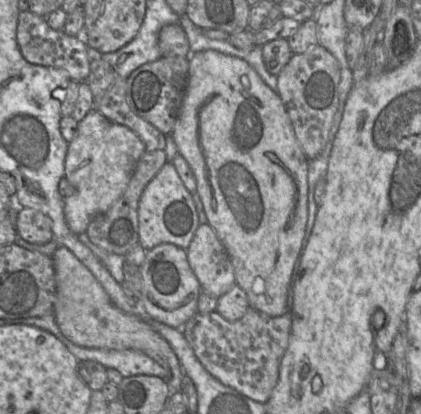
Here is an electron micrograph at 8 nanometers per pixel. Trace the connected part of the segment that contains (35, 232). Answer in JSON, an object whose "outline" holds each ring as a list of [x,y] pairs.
{"outline":[[[18,207],[16,231],[29,243],[45,244],[53,239],[52,220],[34,208]]]}

